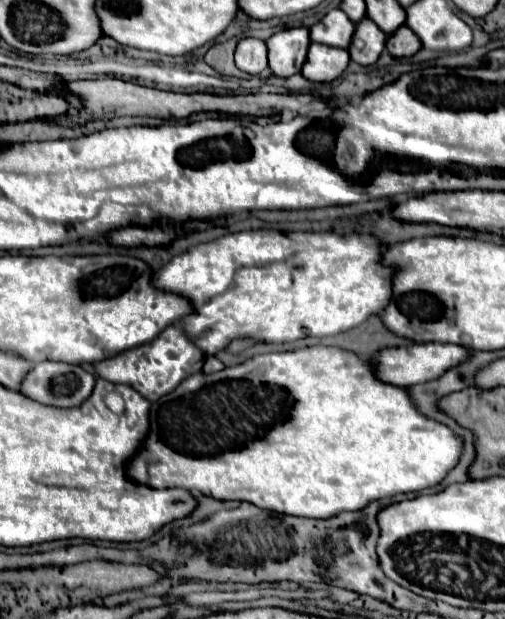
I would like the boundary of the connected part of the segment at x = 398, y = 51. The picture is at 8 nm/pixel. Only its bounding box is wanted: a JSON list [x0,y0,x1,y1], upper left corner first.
[387,27,421,57]

